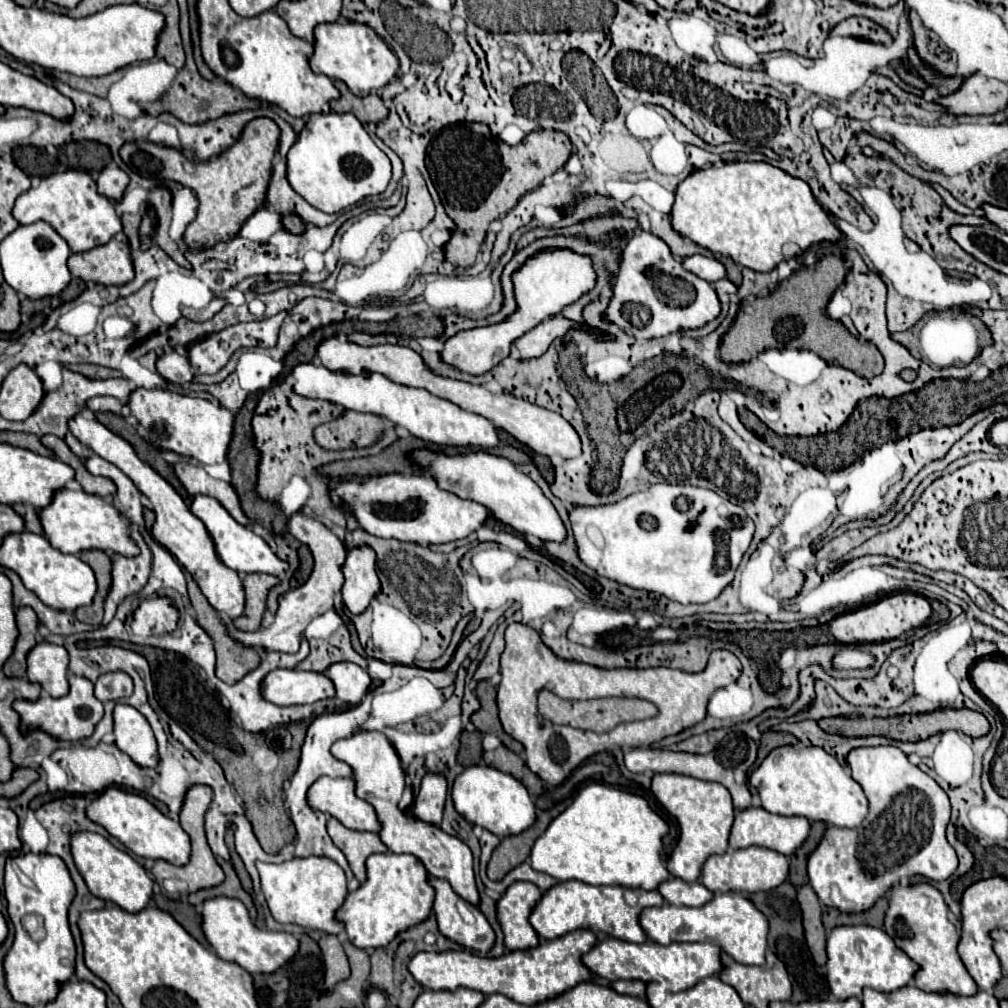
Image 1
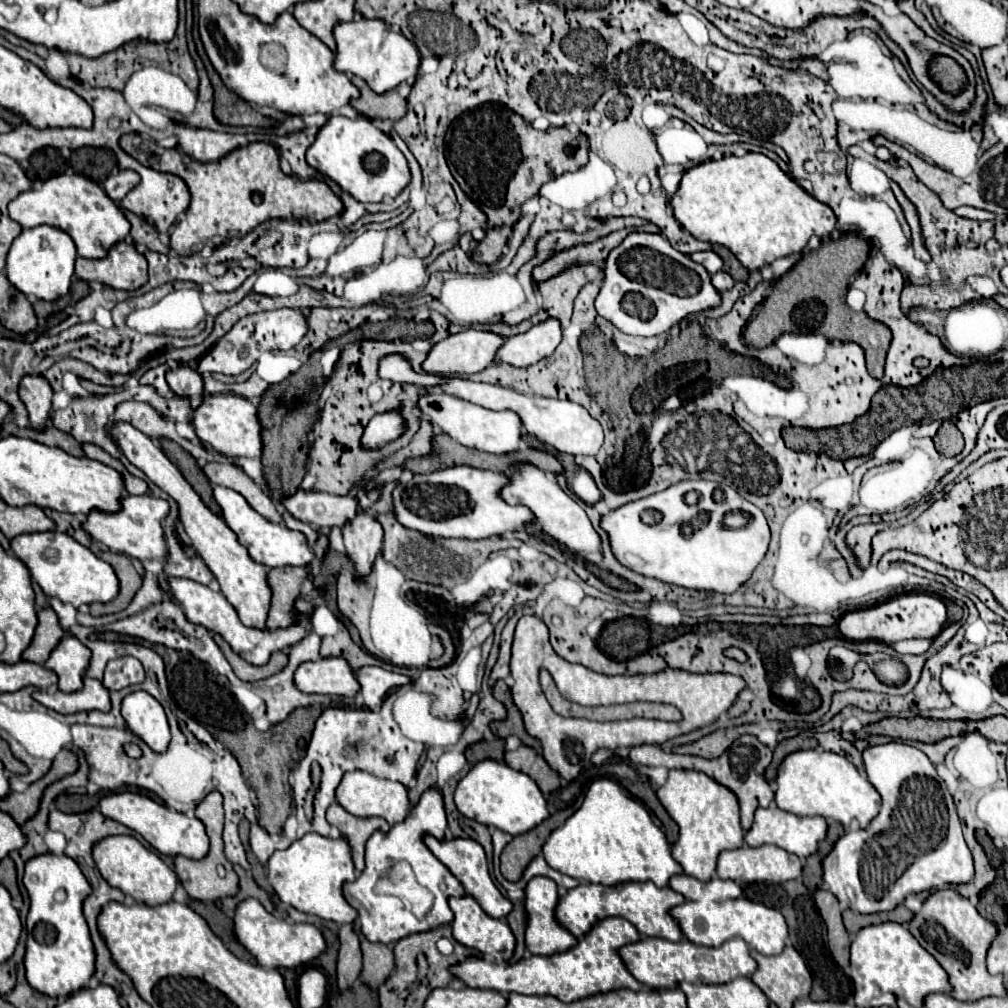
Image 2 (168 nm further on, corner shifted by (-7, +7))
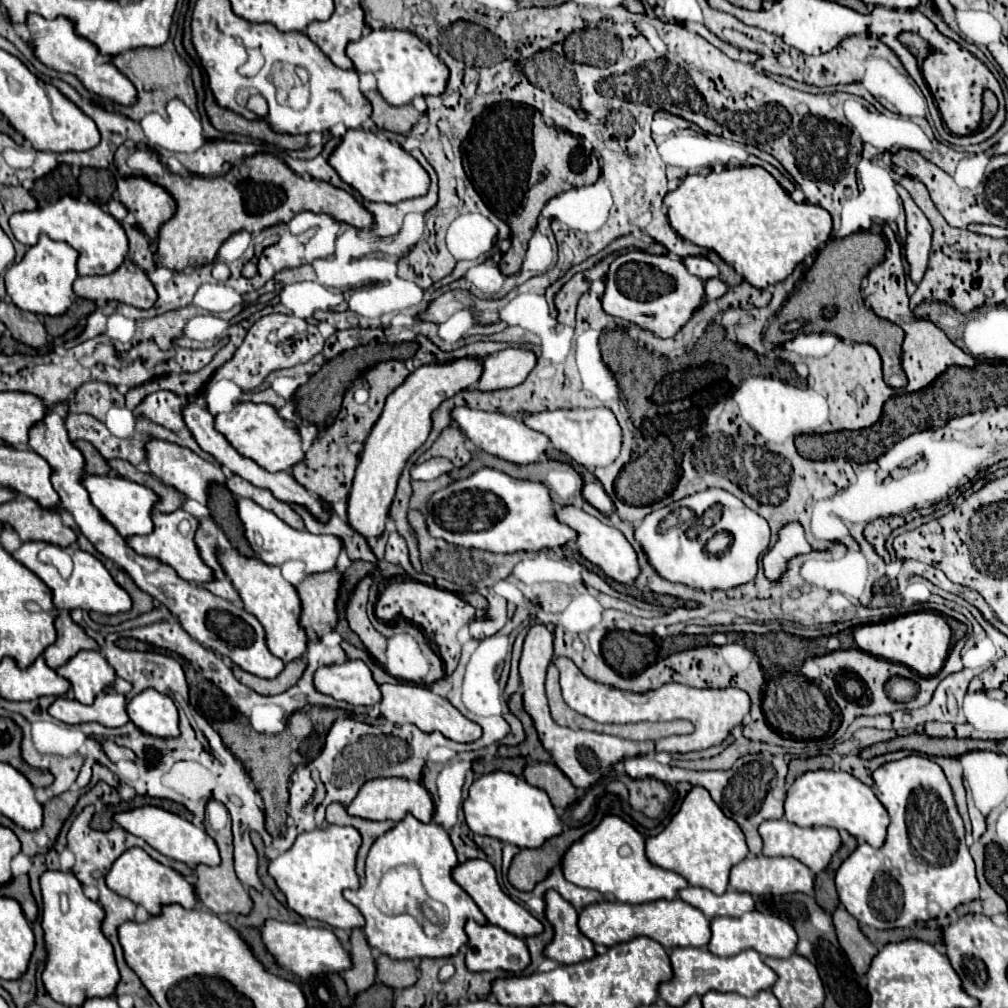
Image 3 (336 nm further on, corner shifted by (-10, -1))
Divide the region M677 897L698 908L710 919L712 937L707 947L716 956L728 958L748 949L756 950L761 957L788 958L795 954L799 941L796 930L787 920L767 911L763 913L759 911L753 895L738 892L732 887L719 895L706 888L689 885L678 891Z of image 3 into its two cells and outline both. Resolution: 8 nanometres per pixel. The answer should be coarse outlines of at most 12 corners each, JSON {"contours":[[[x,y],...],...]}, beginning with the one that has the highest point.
{"contours":[[[689,885],[677,897],[710,921],[756,908],[753,895],[732,887],[719,895]],[[757,908],[713,918],[708,950],[728,958],[752,949],[788,958],[798,936],[787,920]]]}

